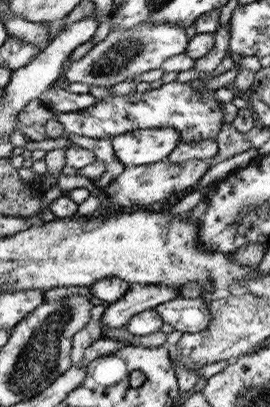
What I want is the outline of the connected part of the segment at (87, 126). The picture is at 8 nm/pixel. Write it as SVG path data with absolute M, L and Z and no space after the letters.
M171 81L164 83L159 88L149 89L142 93L129 93L121 96L109 96L99 99L93 106L85 108L77 112L53 112L53 119L61 123L65 132L72 135L79 135L87 138L110 139L118 134L137 129L151 128L174 128L179 135L179 143L197 142L198 140L215 140L217 132L221 130L221 125L224 124L221 117L221 104L217 102L214 91L211 89L194 89L189 83L181 83Z

